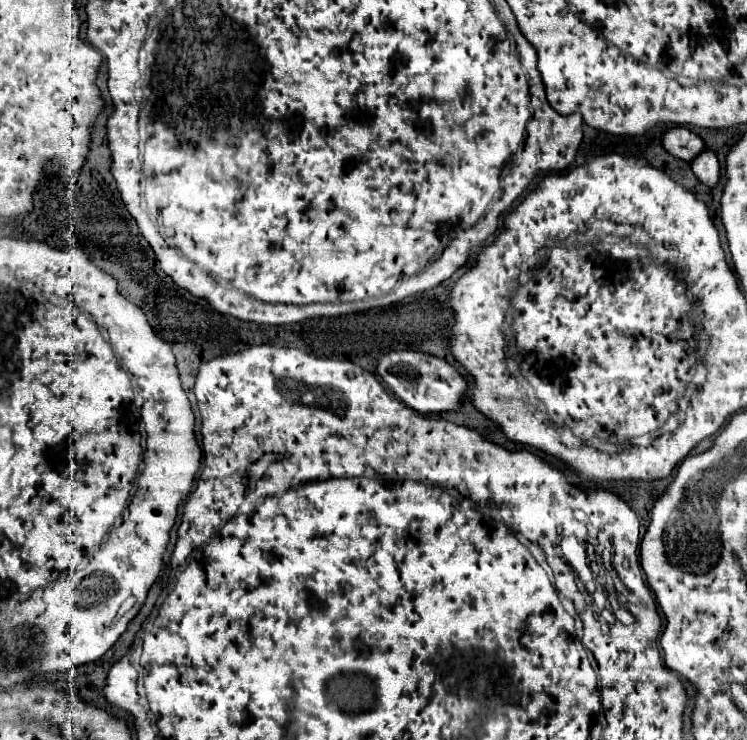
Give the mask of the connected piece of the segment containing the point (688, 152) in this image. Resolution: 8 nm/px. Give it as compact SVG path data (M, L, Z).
M672 128L672 130L668 130L664 134L662 142L664 142L664 148L672 156L676 156L680 160L686 160L686 162L692 162L700 152L706 150L706 142L688 128Z

